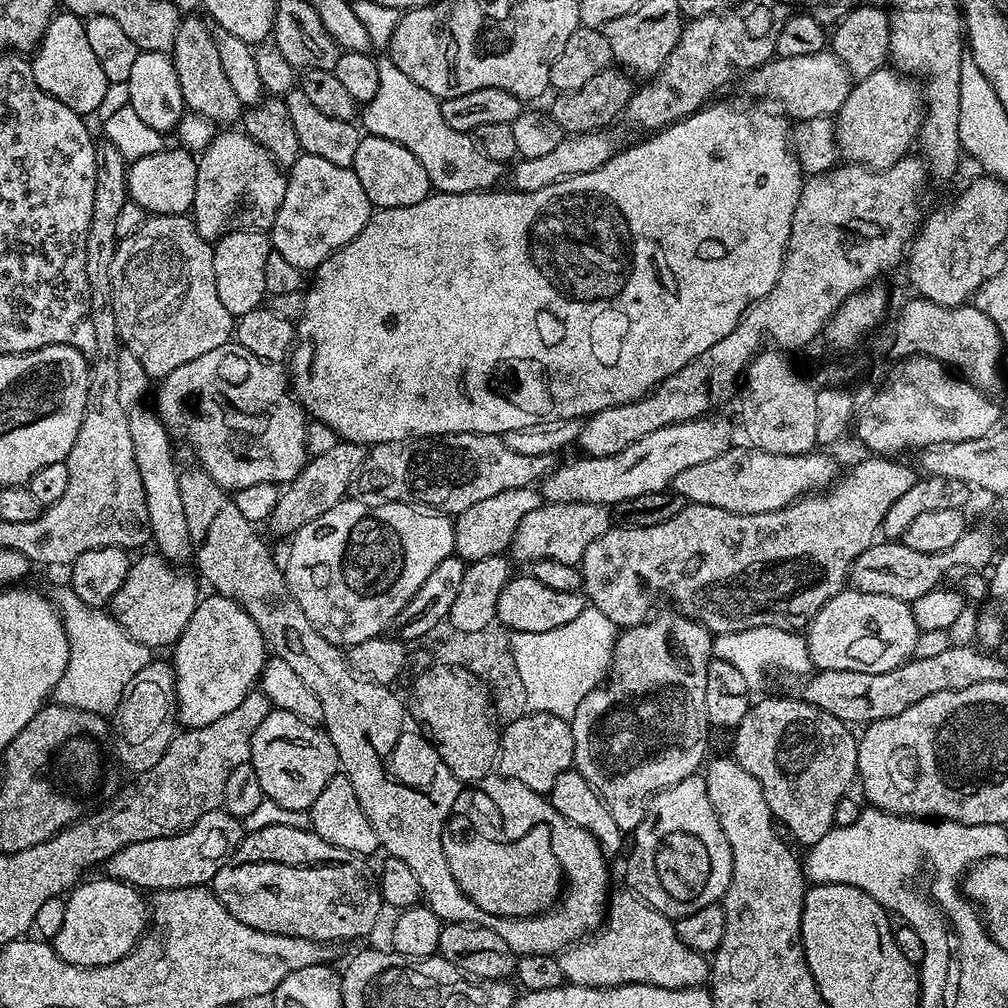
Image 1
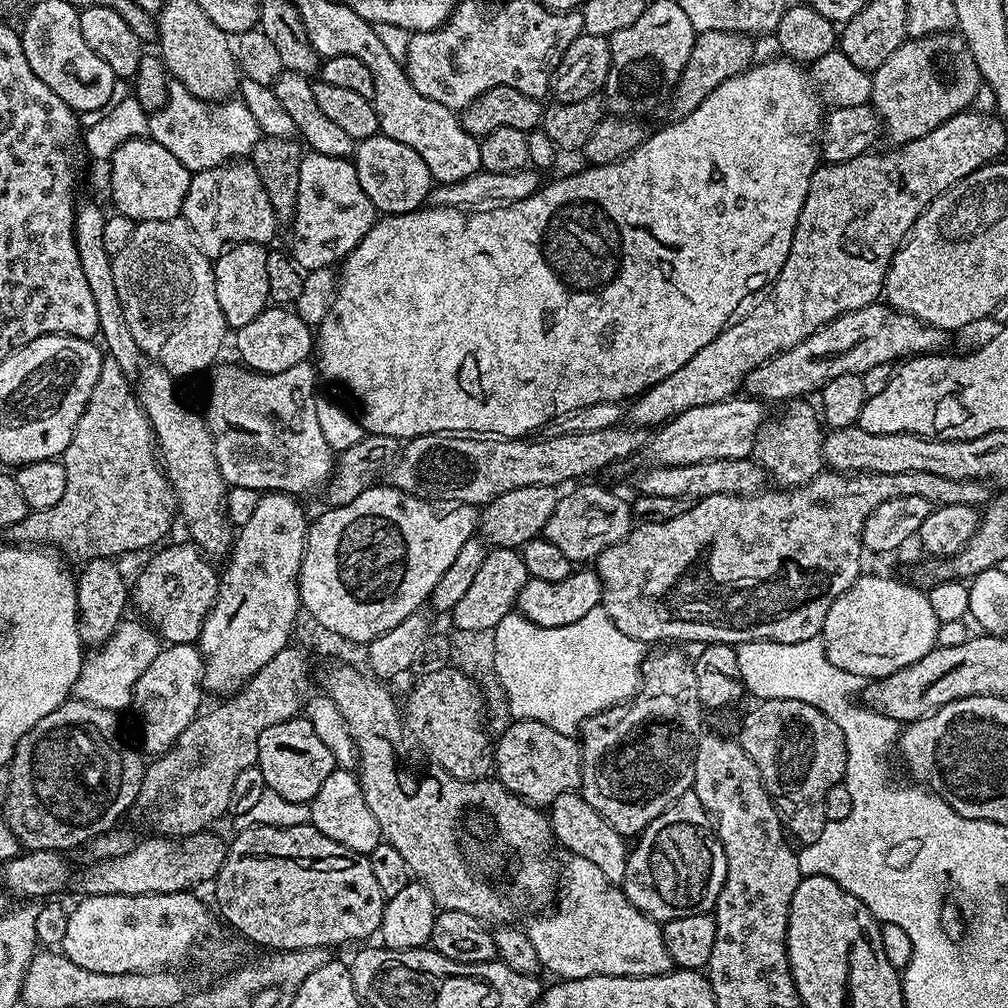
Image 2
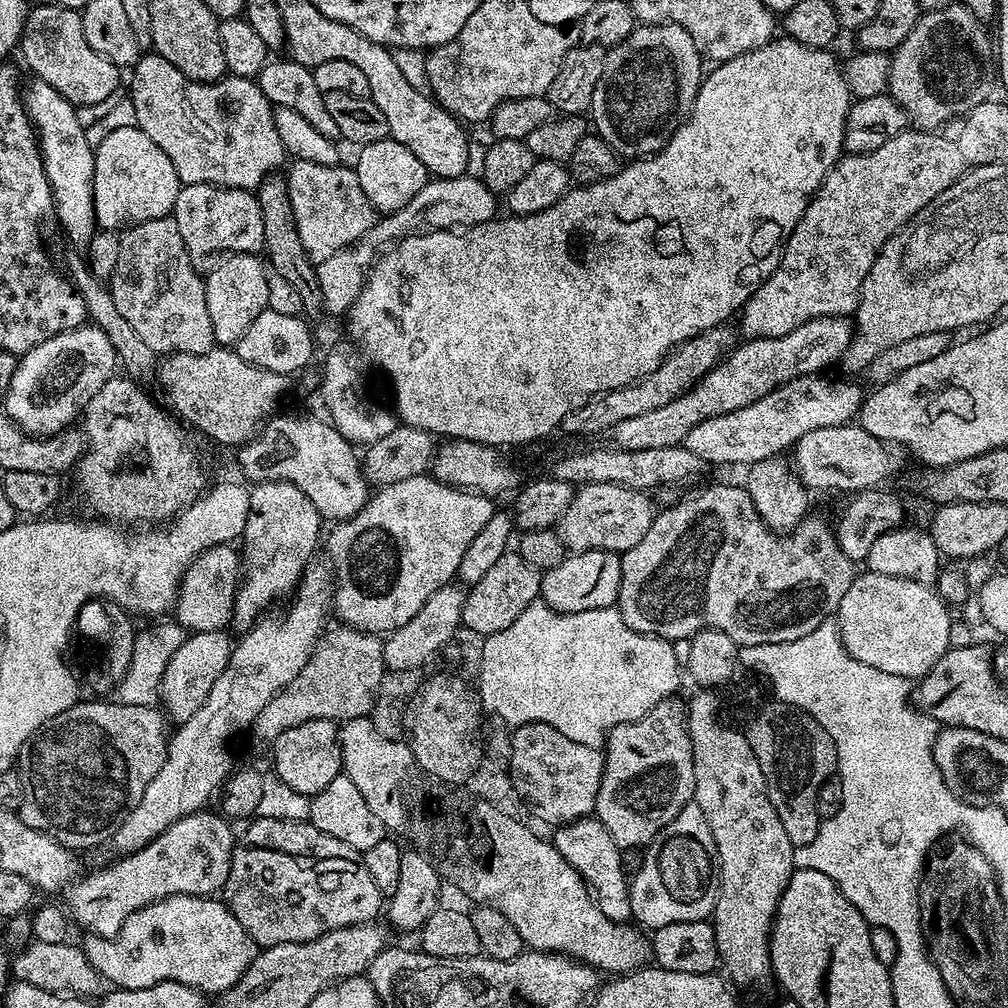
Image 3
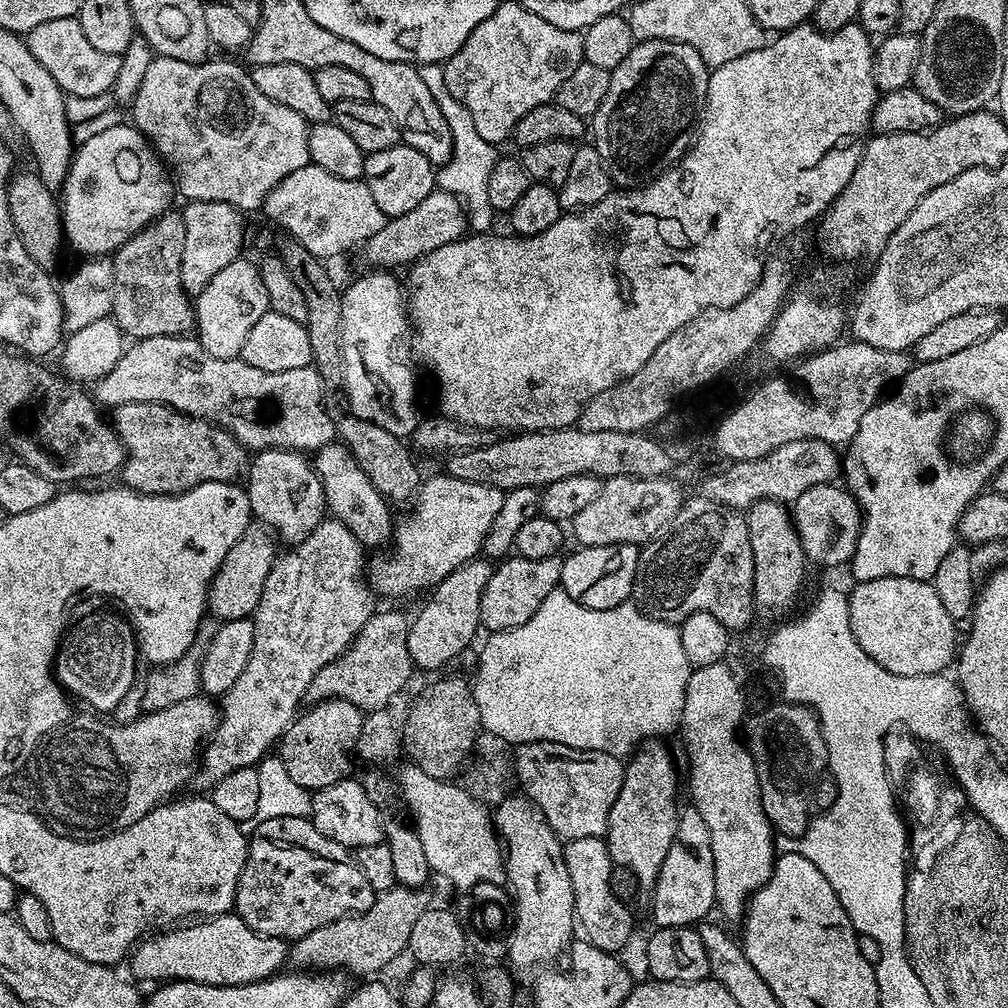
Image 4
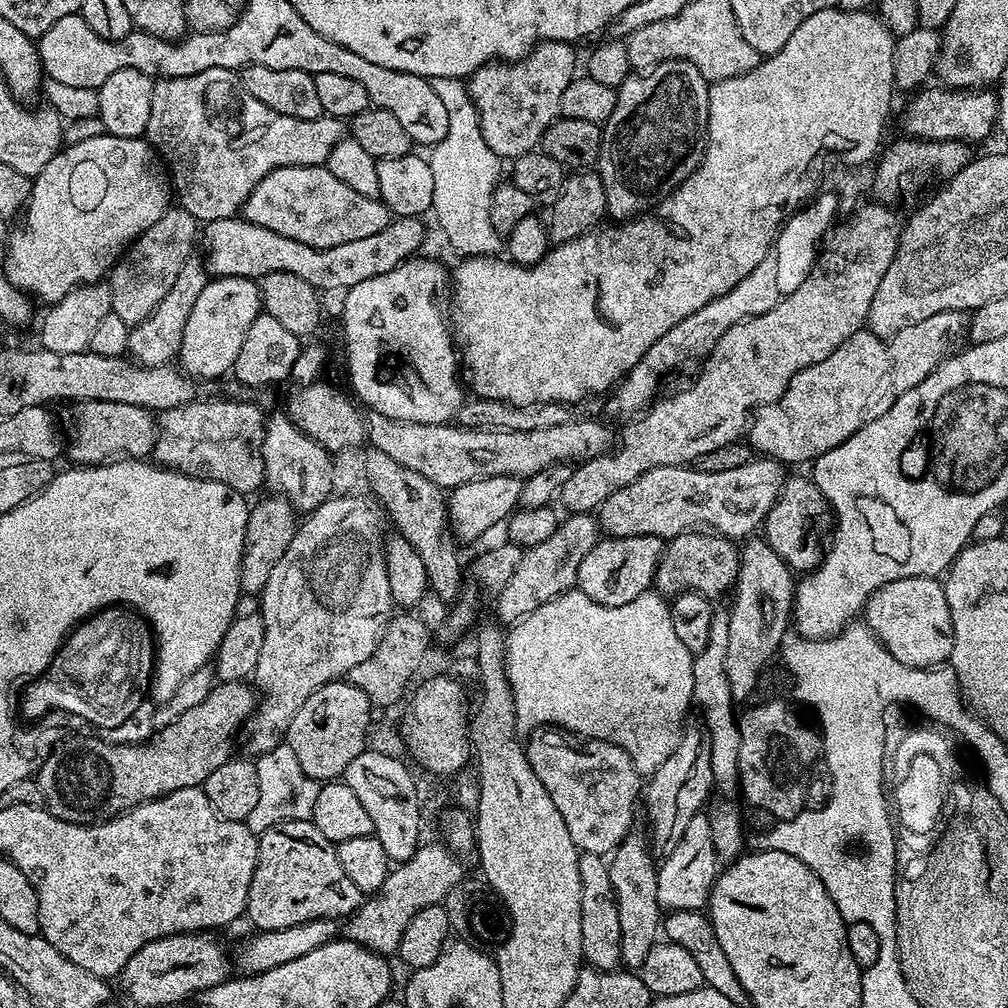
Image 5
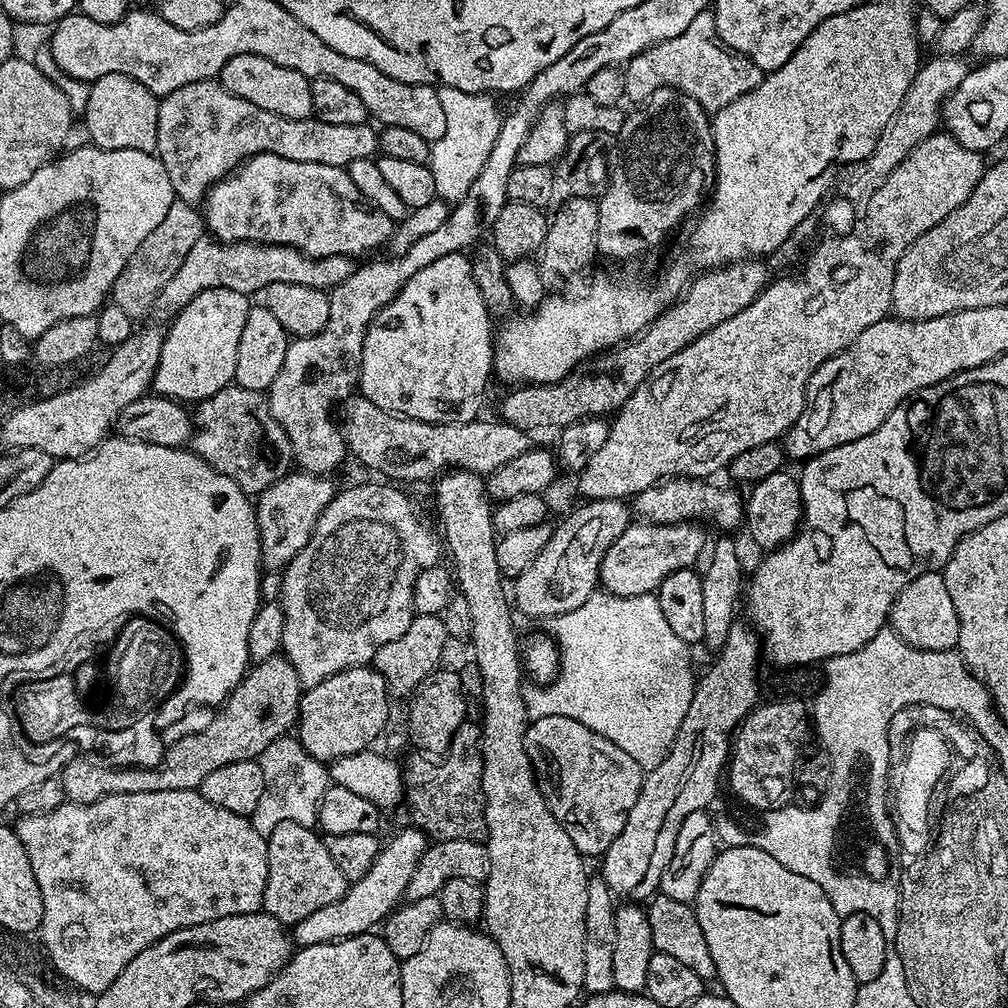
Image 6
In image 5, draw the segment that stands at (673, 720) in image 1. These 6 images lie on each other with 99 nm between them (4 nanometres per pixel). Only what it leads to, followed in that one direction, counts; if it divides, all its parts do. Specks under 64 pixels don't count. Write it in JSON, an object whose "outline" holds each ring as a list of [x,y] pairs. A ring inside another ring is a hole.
{"outline":[[[635,834],[624,837],[624,841],[611,853],[608,873],[612,889],[616,895],[618,906],[618,923],[622,926],[620,941],[622,954],[620,955],[623,967],[628,970],[639,970],[642,962],[646,962],[646,954],[661,939],[662,936],[662,909],[658,902],[658,871],[657,861],[652,861],[653,853],[650,844]]]}

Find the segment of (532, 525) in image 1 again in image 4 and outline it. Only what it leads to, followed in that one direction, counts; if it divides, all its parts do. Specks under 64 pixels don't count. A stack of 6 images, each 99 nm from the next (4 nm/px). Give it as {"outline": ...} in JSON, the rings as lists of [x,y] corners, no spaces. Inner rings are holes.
{"outline":[[[609,476],[607,479],[601,483],[598,494],[586,505],[582,510],[578,510],[578,514],[570,521],[570,536],[572,536],[577,541],[577,545],[583,546],[585,548],[593,548],[594,546],[610,546],[611,544],[634,544],[637,546],[643,546],[648,543],[649,540],[654,536],[660,535],[665,528],[668,527],[668,523],[674,518],[674,514],[678,514],[678,510],[684,504],[686,499],[685,489],[681,485],[677,484],[675,480],[671,478],[634,478],[633,476]]]}

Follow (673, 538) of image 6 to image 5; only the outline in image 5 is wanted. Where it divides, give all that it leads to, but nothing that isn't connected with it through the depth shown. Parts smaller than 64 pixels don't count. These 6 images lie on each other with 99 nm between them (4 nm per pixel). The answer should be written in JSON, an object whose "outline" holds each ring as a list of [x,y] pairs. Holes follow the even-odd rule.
{"outline":[[[635,536],[634,538],[597,539],[596,544],[582,558],[582,566],[578,566],[576,588],[586,598],[598,602],[602,606],[626,606],[626,602],[634,602],[643,592],[653,587],[656,579],[656,567],[660,554],[664,551],[665,541],[657,536]]]}

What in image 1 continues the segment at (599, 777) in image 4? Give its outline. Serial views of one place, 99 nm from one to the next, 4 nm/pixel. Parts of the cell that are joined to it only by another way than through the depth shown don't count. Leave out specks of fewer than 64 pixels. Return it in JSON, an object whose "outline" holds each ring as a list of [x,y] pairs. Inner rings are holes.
{"outline":[[[529,711],[517,721],[503,725],[496,768],[499,775],[514,778],[535,792],[548,794],[551,793],[554,782],[558,782],[558,774],[573,767],[573,758],[574,734],[571,723],[554,714]]]}

